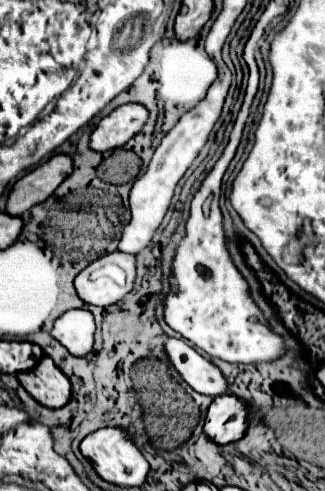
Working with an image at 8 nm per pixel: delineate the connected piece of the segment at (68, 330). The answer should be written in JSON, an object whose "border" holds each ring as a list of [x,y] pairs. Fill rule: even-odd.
{"border":[[[72,309],[56,319],[52,335],[72,353],[84,357],[94,349],[96,321],[88,309]]]}

